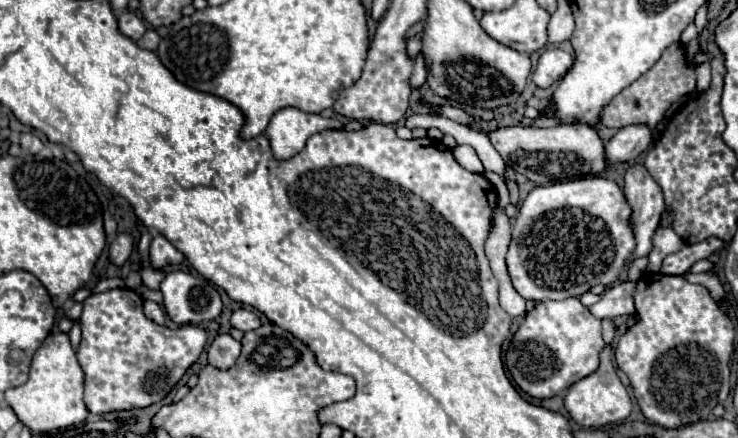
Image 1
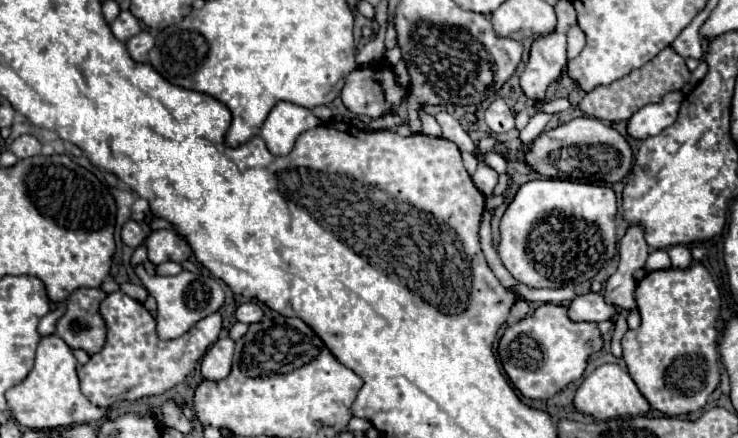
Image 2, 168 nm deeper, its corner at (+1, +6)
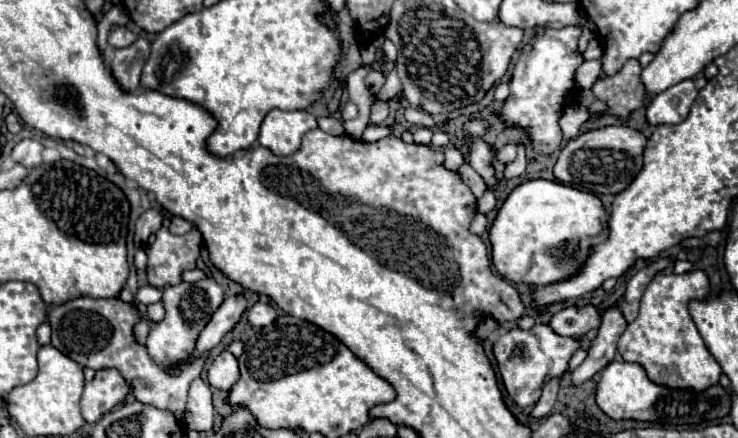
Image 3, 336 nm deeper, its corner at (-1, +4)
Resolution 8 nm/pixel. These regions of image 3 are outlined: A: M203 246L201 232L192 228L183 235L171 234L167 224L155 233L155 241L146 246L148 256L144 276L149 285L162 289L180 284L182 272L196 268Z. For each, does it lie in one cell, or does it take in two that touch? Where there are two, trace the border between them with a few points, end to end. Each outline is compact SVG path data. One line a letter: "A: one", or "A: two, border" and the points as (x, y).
A: one

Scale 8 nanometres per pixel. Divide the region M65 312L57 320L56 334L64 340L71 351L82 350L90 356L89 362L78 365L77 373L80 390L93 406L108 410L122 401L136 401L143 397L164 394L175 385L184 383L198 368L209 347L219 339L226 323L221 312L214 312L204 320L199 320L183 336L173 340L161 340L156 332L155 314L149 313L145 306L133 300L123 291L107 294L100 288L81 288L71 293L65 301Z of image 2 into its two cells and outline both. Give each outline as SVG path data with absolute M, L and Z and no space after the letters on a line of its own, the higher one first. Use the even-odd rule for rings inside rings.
M81 288L71 293L65 301L65 312L57 320L56 334L64 340L71 351L82 350L88 356L98 354L106 343L106 323L100 313L100 304L105 300L107 292L100 288Z
M123 291L113 292L101 301L100 313L106 323L105 347L90 357L89 362L78 365L77 373L80 381L80 390L88 398L93 406L108 410L111 406L122 401L136 401L143 397L151 397L164 394L175 385L184 383L189 375L198 368L209 347L219 339L222 327L226 323L221 312L214 312L204 320L199 320L183 336L173 340L161 340L156 332L155 314L149 313L145 306L137 300L133 300Z

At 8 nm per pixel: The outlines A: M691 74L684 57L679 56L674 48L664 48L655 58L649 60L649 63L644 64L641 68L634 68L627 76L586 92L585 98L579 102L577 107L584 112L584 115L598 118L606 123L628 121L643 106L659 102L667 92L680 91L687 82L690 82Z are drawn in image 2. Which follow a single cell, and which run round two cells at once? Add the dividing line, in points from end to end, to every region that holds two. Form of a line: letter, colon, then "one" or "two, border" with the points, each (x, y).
A: one

